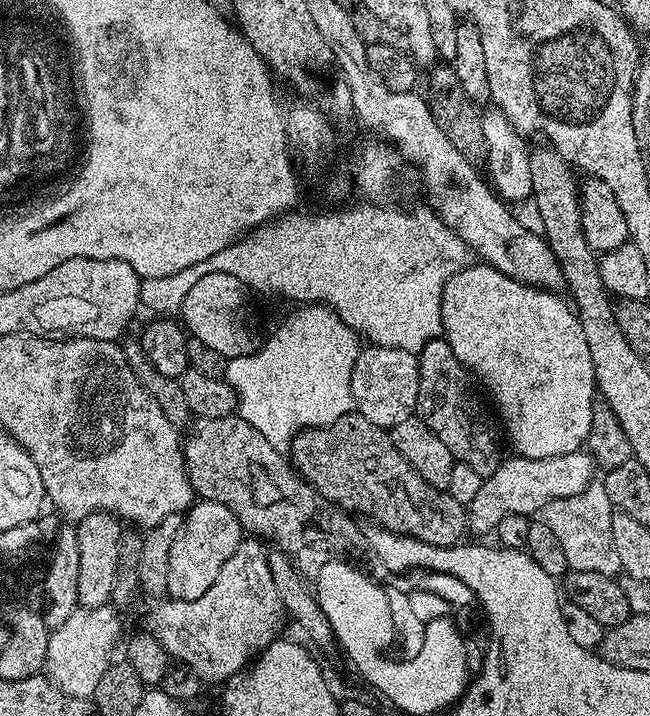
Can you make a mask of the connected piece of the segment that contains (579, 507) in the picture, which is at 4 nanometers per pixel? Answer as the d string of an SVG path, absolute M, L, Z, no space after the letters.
M603 482L588 484L582 494L570 494L570 498L554 498L554 502L544 508L542 519L557 536L571 571L588 570L590 574L611 577L620 572L618 550L614 550L614 538L610 534L613 511L610 494L606 494Z

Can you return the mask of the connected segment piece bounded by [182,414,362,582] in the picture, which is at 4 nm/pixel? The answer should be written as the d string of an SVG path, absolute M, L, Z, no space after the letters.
M239 414L197 419L195 423L182 446L193 493L203 500L226 506L238 518L245 533L271 538L279 551L291 557L296 572L306 582L315 582L318 578L328 559L326 552L335 542L361 543L359 523L344 509L322 498L316 488L296 472L285 453L272 446Z

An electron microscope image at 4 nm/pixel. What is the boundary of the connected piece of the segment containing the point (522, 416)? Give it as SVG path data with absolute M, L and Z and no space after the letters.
M472 262L469 263L468 267L464 268L461 272L454 273L453 276L446 282L445 288L442 290L442 302L441 302L441 318L442 318L442 326L443 326L443 339L447 340L448 345L450 346L450 350L454 350L454 354L458 358L458 362L462 362L462 366L468 369L469 373L477 381L481 380L482 383L488 387L488 392L490 395L496 399L496 404L500 407L500 416L499 419L502 421L503 431L506 433L508 431L508 436L512 439L512 444L514 447L515 455L525 456L526 458L558 458L562 454L570 454L571 452L579 452L581 449L585 447L586 441L588 439L588 435L590 434L590 414L592 413L592 401L597 399L598 389L596 386L596 379L594 378L594 366L592 365L592 359L590 358L590 346L586 346L586 334L582 330L582 326L580 325L580 317L574 311L573 305L569 303L567 299L566 301L560 297L560 294L557 294L555 291L546 289L546 288L535 288L532 284L523 284L522 282L518 282L514 278L510 278L506 274L502 274L497 268L491 268L488 264L483 262Z

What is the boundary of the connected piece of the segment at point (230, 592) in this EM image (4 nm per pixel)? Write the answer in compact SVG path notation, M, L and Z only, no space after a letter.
M256 538L241 539L238 550L226 558L222 570L218 570L218 578L214 578L214 586L202 594L202 598L193 600L165 599L148 616L147 631L162 642L169 657L173 661L192 668L201 681L217 680L223 682L236 672L241 672L253 658L260 655L273 640L281 635L280 623L286 620L284 603L274 586L274 578L270 574L268 552L261 541Z

